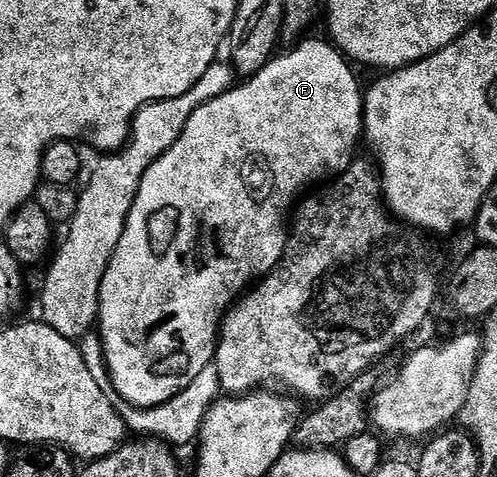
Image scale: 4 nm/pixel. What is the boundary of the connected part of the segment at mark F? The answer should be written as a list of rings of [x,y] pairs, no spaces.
[[[309,40],[294,44],[290,48],[293,49],[290,53],[285,53],[282,57],[281,54],[274,56],[273,60],[267,62],[253,77],[234,84],[233,88],[228,89],[223,95],[200,105],[195,115],[187,119],[187,127],[183,127],[183,135],[179,135],[175,147],[159,155],[159,159],[155,159],[155,163],[147,167],[143,183],[139,183],[135,203],[131,203],[131,215],[127,215],[127,227],[123,227],[123,239],[119,239],[119,247],[115,247],[115,255],[111,255],[111,263],[103,275],[99,314],[99,336],[101,347],[105,351],[105,368],[109,370],[109,378],[115,391],[119,391],[121,398],[127,404],[134,405],[136,409],[159,407],[175,399],[175,395],[179,395],[191,383],[195,383],[195,378],[201,374],[203,367],[214,364],[217,338],[225,314],[250,286],[266,277],[281,262],[285,245],[289,241],[287,218],[294,212],[299,198],[310,187],[347,171],[349,164],[355,160],[356,153],[353,152],[357,149],[357,141],[359,145],[363,137],[363,85],[357,82],[357,77],[353,74],[354,66],[340,49],[328,40]]]

